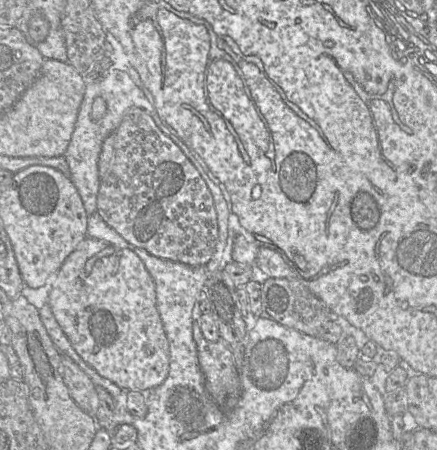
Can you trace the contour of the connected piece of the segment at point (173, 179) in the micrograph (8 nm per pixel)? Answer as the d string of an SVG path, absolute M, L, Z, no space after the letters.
M141 108L129 109L115 130L113 157L108 175L100 179L96 213L126 241L162 259L190 266L204 265L216 248L217 214L205 180L182 149Z

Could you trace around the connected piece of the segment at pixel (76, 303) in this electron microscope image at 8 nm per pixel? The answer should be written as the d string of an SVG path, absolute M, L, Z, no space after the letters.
M86 237L53 277L49 305L78 355L123 390L144 391L164 382L170 350L157 312L153 278L132 250Z

